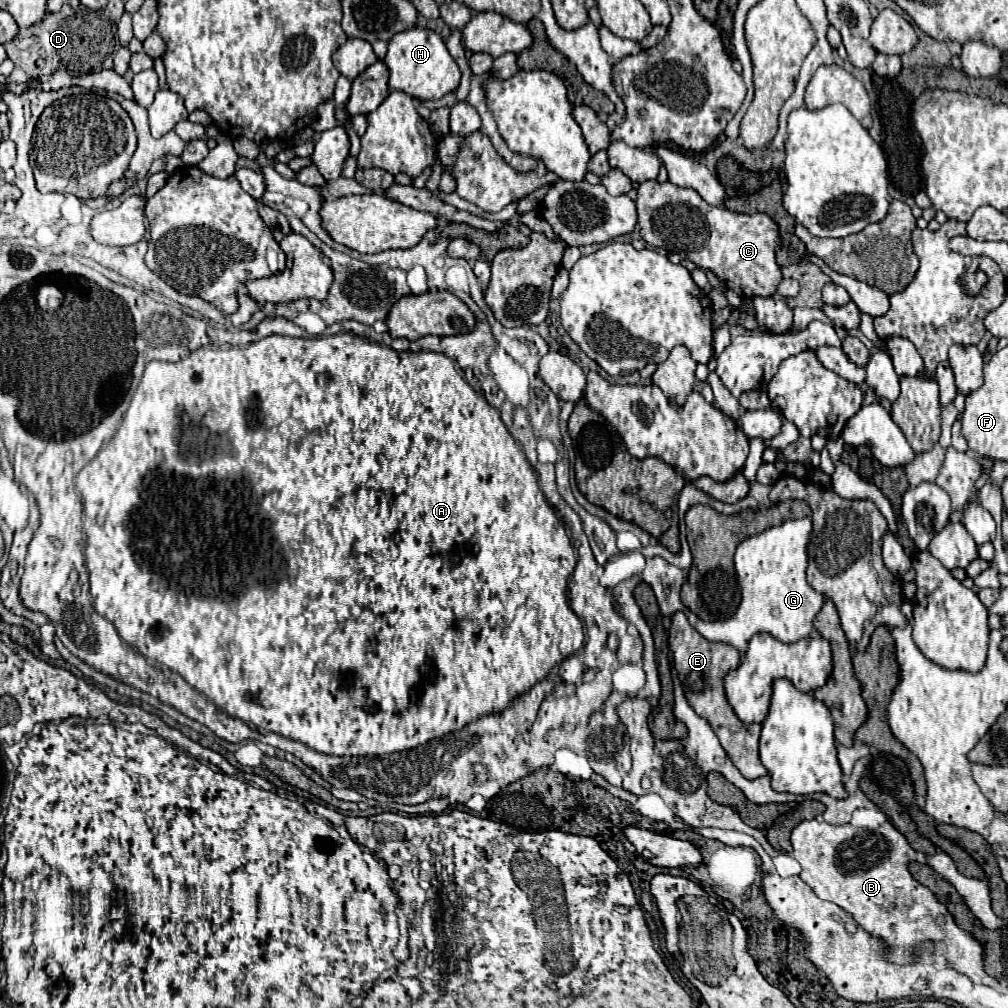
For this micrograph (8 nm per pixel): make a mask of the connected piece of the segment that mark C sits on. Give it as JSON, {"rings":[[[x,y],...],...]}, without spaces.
{"rings":[[[645,181],[637,189],[637,211],[639,211],[639,229],[641,237],[647,241],[647,245],[665,249],[671,253],[681,255],[681,259],[693,261],[697,267],[703,267],[705,271],[713,271],[727,289],[735,291],[741,297],[771,297],[777,291],[781,277],[781,267],[775,261],[775,253],[781,249],[781,237],[777,223],[765,215],[741,215],[733,213],[725,207],[713,207],[695,189],[681,189],[673,183],[659,183],[659,181]]]}

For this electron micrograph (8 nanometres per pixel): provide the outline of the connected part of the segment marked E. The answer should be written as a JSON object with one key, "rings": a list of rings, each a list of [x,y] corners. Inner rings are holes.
{"rings":[[[683,613],[673,615],[671,631],[669,631],[669,647],[673,651],[675,669],[679,673],[685,697],[689,699],[695,713],[703,719],[707,719],[717,733],[723,749],[731,757],[733,765],[743,773],[747,779],[757,779],[767,775],[767,769],[759,761],[759,737],[761,724],[745,725],[739,721],[731,705],[727,703],[725,689],[723,689],[723,677],[736,669],[740,664],[740,655],[736,648],[725,643],[710,642],[701,637],[687,621]],[[719,675],[719,677],[717,677]]]}

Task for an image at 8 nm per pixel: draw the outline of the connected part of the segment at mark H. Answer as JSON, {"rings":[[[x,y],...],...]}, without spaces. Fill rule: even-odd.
{"rings":[[[415,27],[403,33],[397,33],[389,41],[387,57],[383,59],[389,67],[389,89],[403,91],[415,99],[441,99],[443,95],[455,91],[461,81],[461,71],[455,63],[455,59],[449,55],[445,41],[433,33],[431,29]]]}

